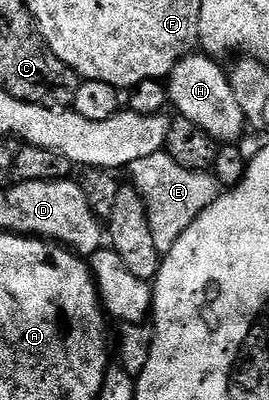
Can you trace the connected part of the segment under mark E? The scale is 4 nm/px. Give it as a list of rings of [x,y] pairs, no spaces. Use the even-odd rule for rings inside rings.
[[[165,150],[132,162],[128,175],[129,183],[146,203],[152,242],[156,242],[156,250],[160,254],[170,252],[172,246],[176,246],[180,234],[184,234],[184,230],[188,230],[188,226],[220,195],[220,185],[213,174],[209,171],[188,170],[173,160]]]

